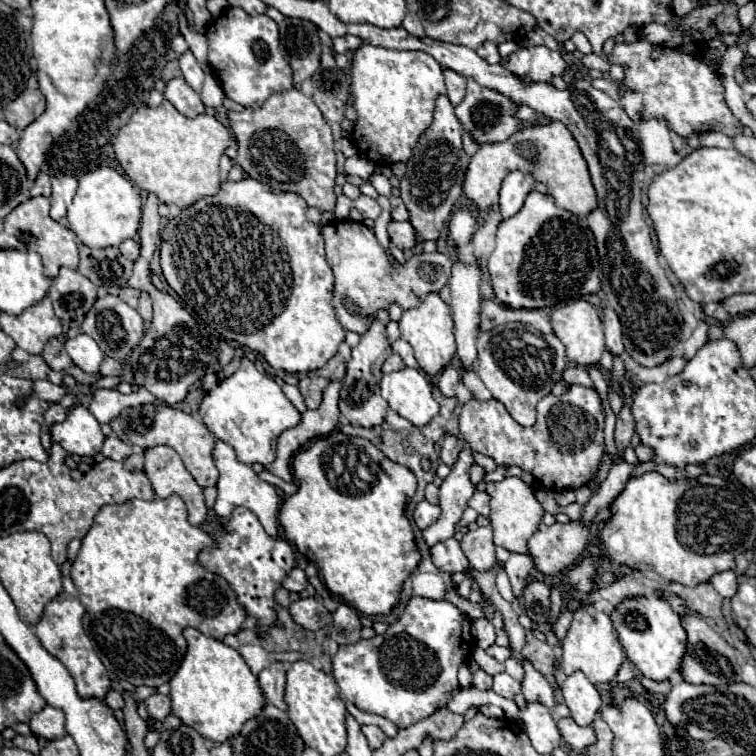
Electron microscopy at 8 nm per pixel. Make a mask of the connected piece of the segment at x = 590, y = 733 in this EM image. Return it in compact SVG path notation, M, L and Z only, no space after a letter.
M572 718L558 720L558 728L562 732L562 738L578 752L584 752L588 746L596 742L596 734L592 726L578 726Z

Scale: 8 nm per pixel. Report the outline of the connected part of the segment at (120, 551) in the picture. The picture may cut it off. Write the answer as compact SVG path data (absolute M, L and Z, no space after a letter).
M176 494L164 500L154 498L150 502L130 500L124 504L108 504L94 516L88 534L82 538L70 576L78 588L80 602L86 608L86 618L82 622L84 630L102 664L120 680L134 686L146 684L152 688L166 684L186 654L186 640L182 636L186 626L222 640L228 634L236 634L246 620L244 610L238 606L236 596L224 578L204 570L196 562L196 554L204 546L212 546L212 536L188 524L186 506Z

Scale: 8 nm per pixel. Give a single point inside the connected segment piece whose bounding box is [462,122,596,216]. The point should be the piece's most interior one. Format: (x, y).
(550, 153)

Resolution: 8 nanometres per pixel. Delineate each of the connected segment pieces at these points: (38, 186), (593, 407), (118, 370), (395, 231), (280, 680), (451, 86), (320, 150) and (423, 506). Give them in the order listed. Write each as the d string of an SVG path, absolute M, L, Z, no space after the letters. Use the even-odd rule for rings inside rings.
M38 174L38 178L34 180L34 186L30 188L32 196L50 196L50 176L48 174Z
M570 386L562 396L548 394L538 402L538 420L534 426L520 426L496 398L480 402L470 400L462 406L460 414L460 438L468 440L472 448L480 454L492 456L498 466L518 466L524 472L530 472L544 488L560 492L586 486L592 472L598 468L604 454L604 406L596 388Z
M106 356L102 360L102 366L100 366L100 374L102 376L120 376L122 374L122 364L110 356Z
M390 222L388 224L390 242L400 250L412 250L416 246L416 232L412 230L410 222Z
M272 662L258 674L258 684L264 692L264 698L280 710L286 710L284 704L284 684L286 684L286 668L282 662Z
M444 68L444 80L446 80L446 88L448 88L448 98L456 106L460 102L460 98L464 98L466 78L450 68Z
M296 88L276 92L260 108L228 112L228 122L238 142L236 164L240 164L250 178L270 186L274 192L294 192L302 196L308 206L314 206L320 212L334 210L334 140L328 122L322 118L312 98Z
M422 500L422 502L416 506L416 510L414 510L414 522L416 522L416 526L418 526L420 530L432 526L438 518L440 518L440 506L430 504L428 500Z

